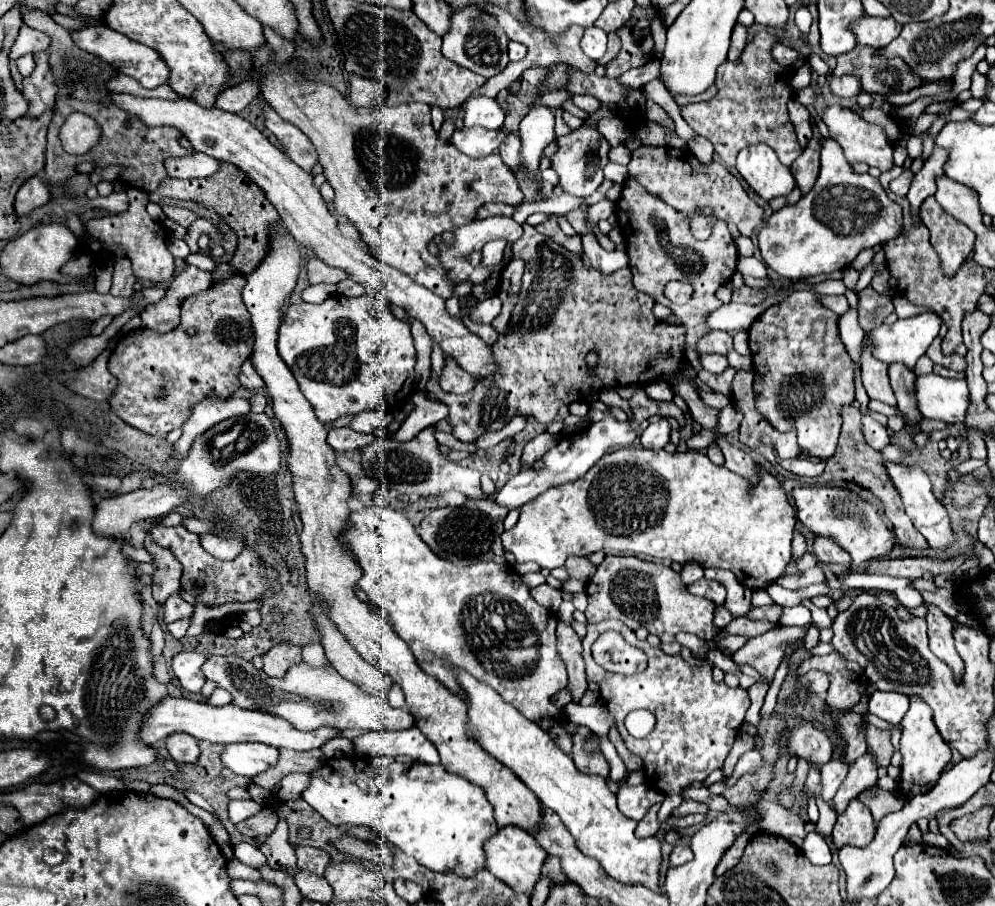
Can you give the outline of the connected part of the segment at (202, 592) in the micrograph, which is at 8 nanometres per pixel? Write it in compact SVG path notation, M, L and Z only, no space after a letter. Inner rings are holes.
M157 525L151 531L151 537L157 545L167 547L173 551L173 555L181 561L183 574L181 582L181 597L189 603L203 603L205 607L217 607L223 603L245 603L245 601L255 601L261 593L273 591L277 583L277 571L271 567L265 567L259 563L259 557L251 549L243 549L239 557L233 561L219 561L211 557L199 543L199 535L185 531L183 527L163 527ZM186 583L191 583L197 587L197 591L187 591L184 587Z

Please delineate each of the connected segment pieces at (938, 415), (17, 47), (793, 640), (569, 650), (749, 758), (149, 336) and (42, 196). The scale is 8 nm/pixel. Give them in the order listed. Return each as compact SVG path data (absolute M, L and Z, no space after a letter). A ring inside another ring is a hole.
M935 373L919 375L915 381L917 407L923 417L945 423L965 421L969 388L965 378L947 379Z
M23 25L15 45L11 47L11 59L19 59L25 53L45 51L49 47L50 42L51 38L47 34L36 29L31 29L29 25Z
M777 627L759 637L749 639L745 647L741 647L735 655L735 663L749 663L761 677L765 677L765 687L771 685L777 667L781 665L787 647L791 645L793 651L803 647L807 629L805 627Z
M561 621L557 625L557 649L569 671L567 689L573 693L573 701L579 701L583 697L583 693L587 691L585 661L583 661L583 653L581 653L581 637L571 629L571 625L565 625Z
M747 751L747 753L743 753L743 755L739 757L737 765L735 765L735 773L733 773L733 777L725 783L725 787L735 785L735 783L737 783L737 779L739 779L743 773L749 773L751 769L755 769L759 761L761 761L761 759L759 759L759 755L757 755L755 751Z
M241 273L233 275L229 281L221 281L221 285L211 285L209 289L187 297L181 303L181 323L169 333L157 333L149 331L145 327L125 333L117 347L113 349L113 355L109 359L109 371L117 379L117 389L113 397L109 399L111 411L121 417L131 427L147 433L165 437L169 431L181 427L185 419L189 417L195 403L199 403L205 397L219 395L229 397L233 391L237 391L239 385L239 367L245 359L251 355L253 347L253 333L249 323L249 311L241 299L241 291L245 287L245 277ZM189 327L197 329L195 337L189 337L185 331Z
M39 175L29 177L29 181L25 181L25 185L21 185L21 189L17 191L15 211L17 211L17 215L25 215L37 207L47 205L51 199L53 197L51 197L47 181L43 181Z

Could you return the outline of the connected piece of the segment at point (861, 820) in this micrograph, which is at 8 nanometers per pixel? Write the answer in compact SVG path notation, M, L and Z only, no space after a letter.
M859 799L849 801L847 811L837 817L833 829L835 847L867 845L873 837L875 837L875 825L869 807L863 805Z

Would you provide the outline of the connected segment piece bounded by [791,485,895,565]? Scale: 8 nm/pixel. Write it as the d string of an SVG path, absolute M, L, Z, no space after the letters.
M829 485L795 487L791 495L795 499L797 519L803 523L803 527L809 529L815 537L835 539L853 557L853 565L889 557L895 545L895 535L881 519L877 505L863 501L861 497L857 497L845 487L829 487Z

